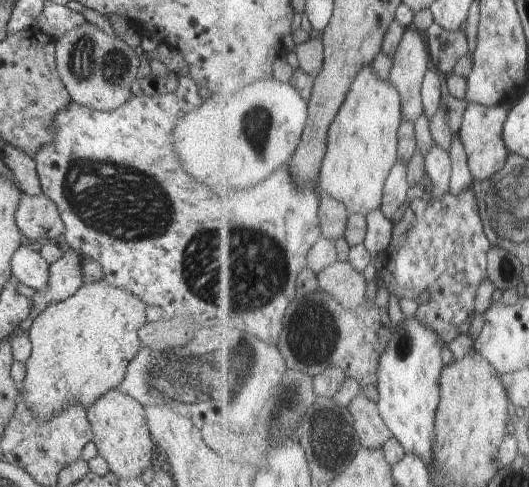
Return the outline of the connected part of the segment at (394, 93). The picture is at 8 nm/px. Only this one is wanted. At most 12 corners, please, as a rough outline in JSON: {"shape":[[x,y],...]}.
{"shape":[[367,66],[330,131],[320,187],[385,203],[404,95]]}

